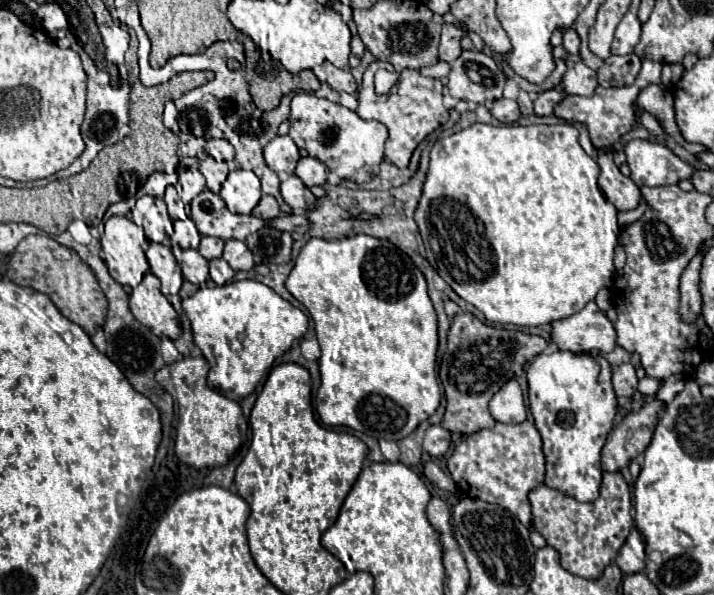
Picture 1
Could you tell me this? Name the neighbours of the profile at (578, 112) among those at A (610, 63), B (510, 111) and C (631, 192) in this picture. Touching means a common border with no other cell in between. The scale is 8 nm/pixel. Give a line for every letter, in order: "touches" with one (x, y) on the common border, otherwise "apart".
A: touches (624, 85)
B: apart
C: touches (604, 148)

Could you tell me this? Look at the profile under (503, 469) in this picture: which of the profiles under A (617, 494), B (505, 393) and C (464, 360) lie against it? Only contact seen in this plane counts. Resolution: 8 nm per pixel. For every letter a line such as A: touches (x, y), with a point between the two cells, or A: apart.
A: touches (530, 503)
B: touches (512, 422)
C: touches (479, 429)

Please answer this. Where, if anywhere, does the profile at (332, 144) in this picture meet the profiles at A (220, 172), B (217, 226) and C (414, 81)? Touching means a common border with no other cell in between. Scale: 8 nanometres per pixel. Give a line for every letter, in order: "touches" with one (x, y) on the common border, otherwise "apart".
A: apart
B: apart
C: touches (381, 123)

